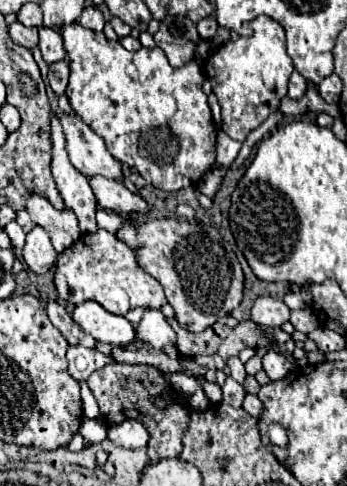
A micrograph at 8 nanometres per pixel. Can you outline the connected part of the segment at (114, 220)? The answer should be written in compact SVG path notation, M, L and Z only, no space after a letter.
M99 210L97 212L97 226L99 228L103 228L103 230L107 230L107 232L111 232L111 234L115 234L117 230L119 230L119 226L121 224L125 224L127 220L125 218L121 218L119 214L115 214L115 212L103 212L103 210Z

